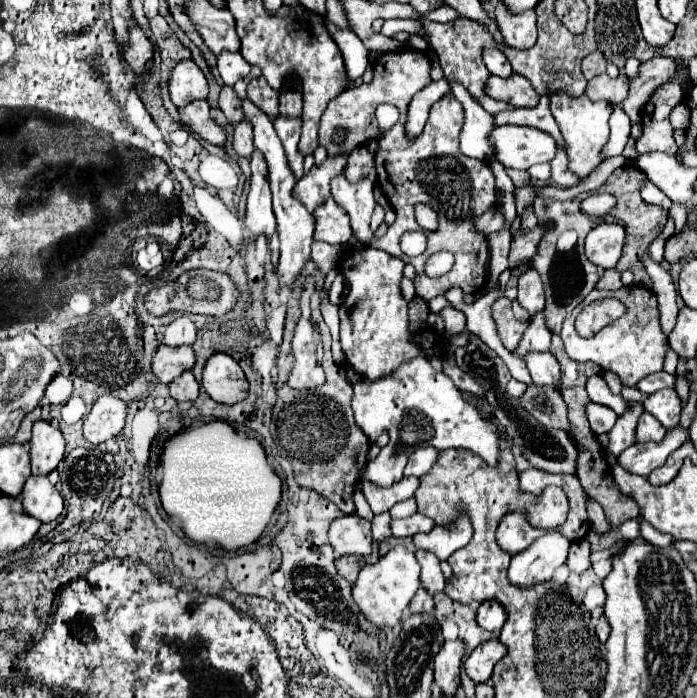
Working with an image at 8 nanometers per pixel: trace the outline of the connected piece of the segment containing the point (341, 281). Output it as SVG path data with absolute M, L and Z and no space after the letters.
M339 273L335 277L330 288L330 292L329 292L330 301L335 305L339 305L341 303L342 300L341 297L343 296L345 289L346 289L345 278L342 274Z

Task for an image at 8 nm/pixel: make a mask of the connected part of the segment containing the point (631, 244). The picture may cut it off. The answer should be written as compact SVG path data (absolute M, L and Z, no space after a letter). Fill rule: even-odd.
M626 164L626 166L620 166L616 168L610 178L606 180L606 184L600 188L600 192L610 192L616 196L616 206L612 208L612 216L626 226L626 244L624 244L624 252L622 252L622 258L618 260L616 268L618 272L624 272L624 270L630 270L634 274L634 282L636 284L646 284L650 286L650 278L646 274L646 268L642 264L642 256L644 252L648 250L648 246L652 244L654 238L658 238L658 234L662 234L666 222L668 222L668 212L664 208L660 208L658 204L648 204L642 200L640 196L640 188L644 186L646 182L646 176L640 168L636 168L634 164Z

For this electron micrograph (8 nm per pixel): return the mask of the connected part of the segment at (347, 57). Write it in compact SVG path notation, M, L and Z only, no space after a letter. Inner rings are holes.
M328 24L330 34L334 36L342 56L344 56L344 66L346 66L346 76L350 80L356 80L358 76L364 74L368 66L368 50L362 44L362 40L354 32L338 32L336 26Z

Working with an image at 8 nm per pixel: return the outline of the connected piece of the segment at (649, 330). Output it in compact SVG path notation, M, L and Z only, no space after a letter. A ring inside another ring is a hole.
M630 286L630 288L620 288L620 290L592 290L580 304L588 306L590 302L598 300L598 298L616 298L626 306L626 314L620 316L618 320L610 322L608 326L604 326L596 336L592 338L580 338L576 328L574 328L574 320L578 316L578 312L574 310L564 326L562 326L562 340L566 346L566 352L572 360L576 362L594 362L604 370L612 370L622 378L624 386L636 386L636 382L648 374L660 372L662 364L664 364L664 356L668 352L668 340L666 334L660 328L660 316L658 316L658 300L656 294L648 288L640 288L640 286Z

